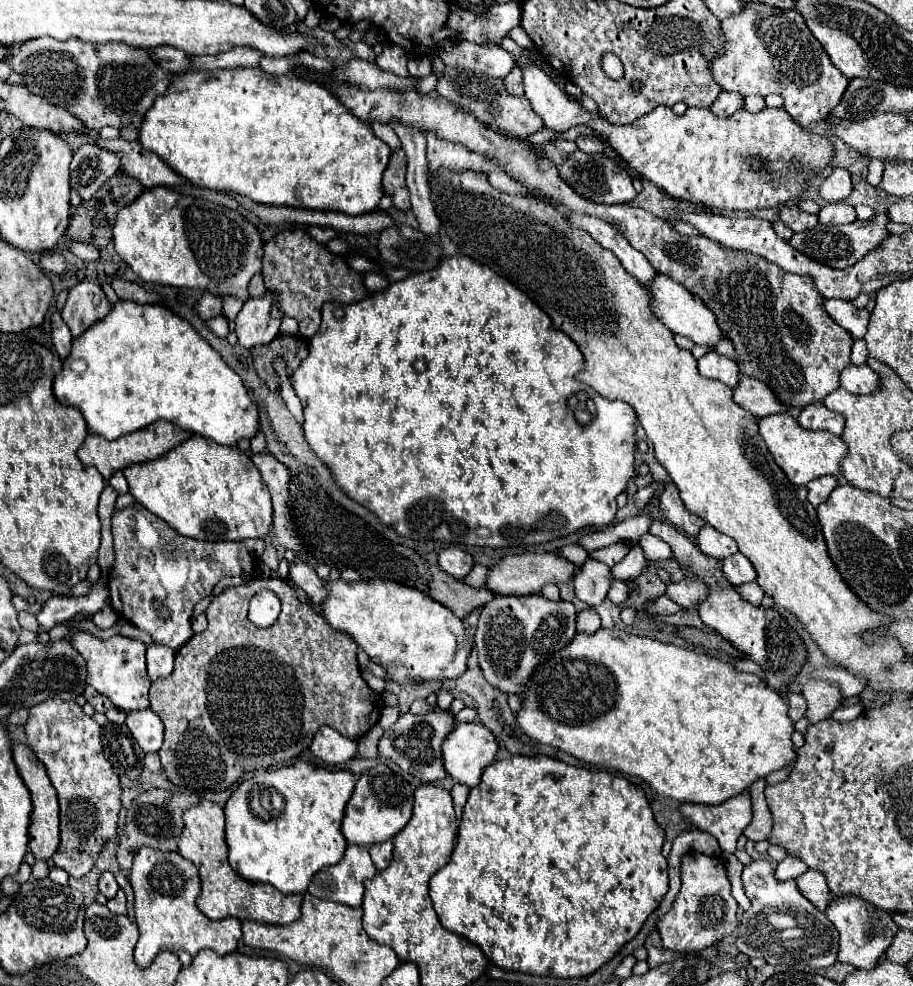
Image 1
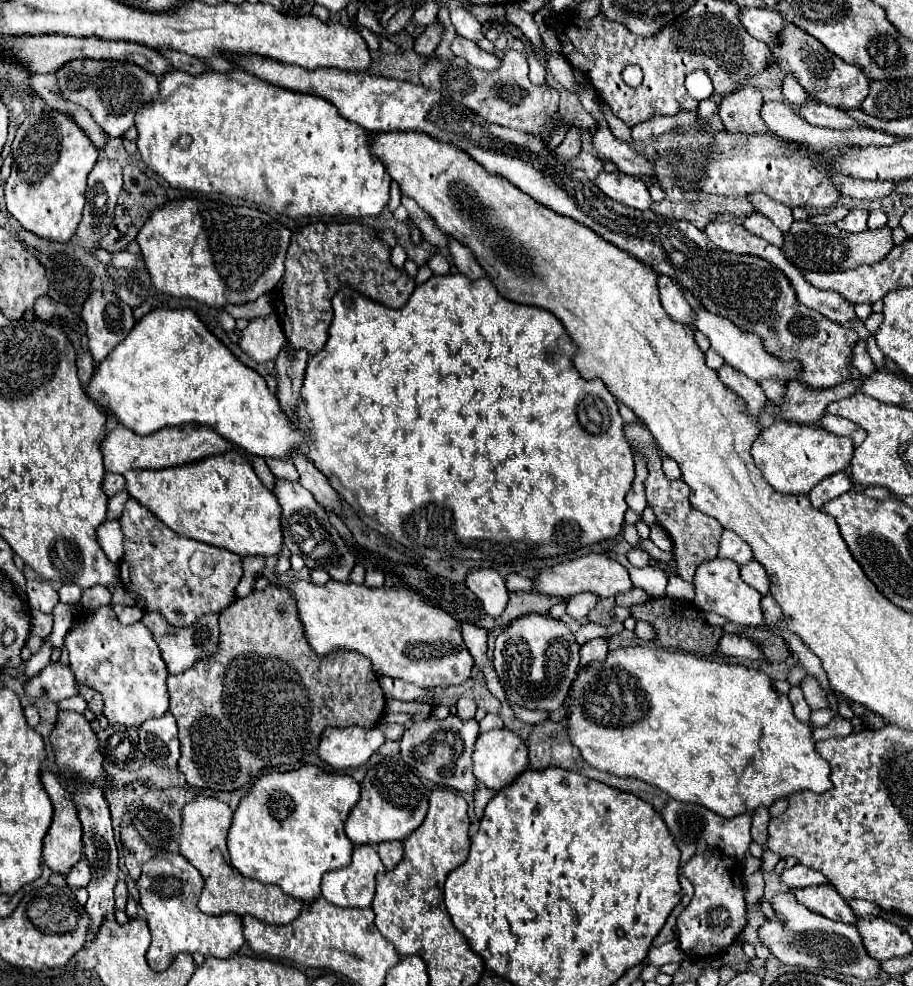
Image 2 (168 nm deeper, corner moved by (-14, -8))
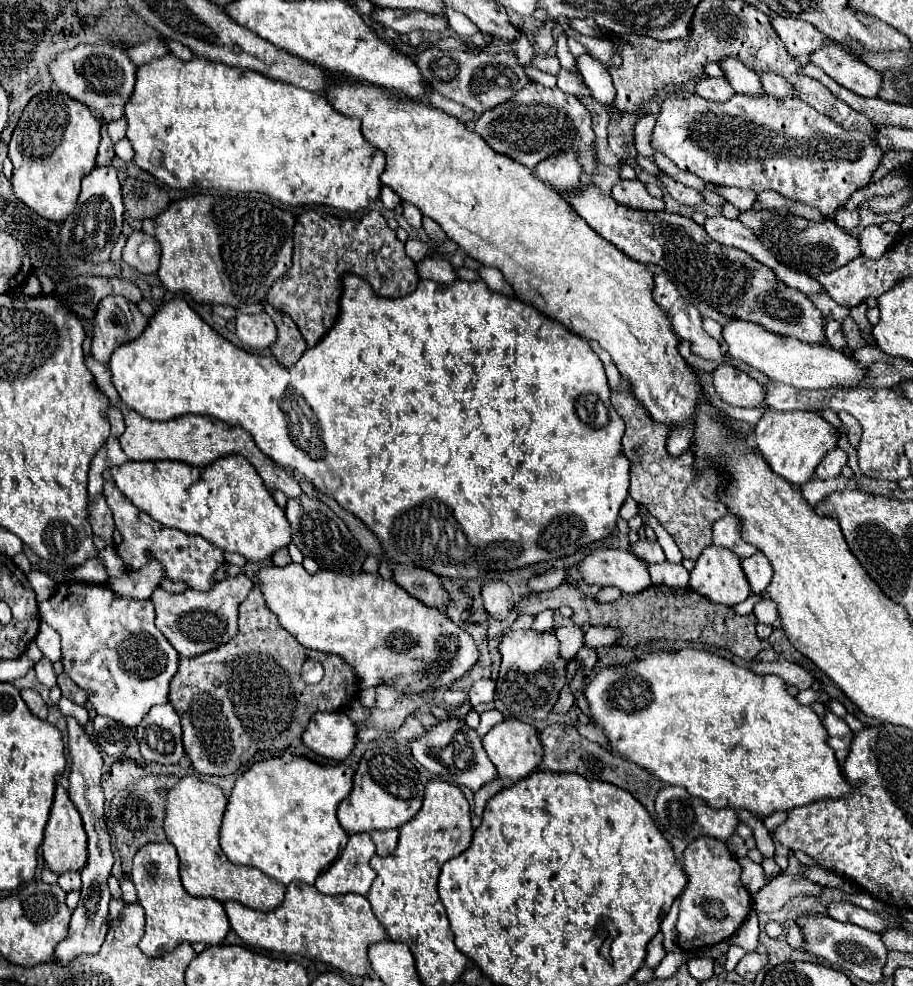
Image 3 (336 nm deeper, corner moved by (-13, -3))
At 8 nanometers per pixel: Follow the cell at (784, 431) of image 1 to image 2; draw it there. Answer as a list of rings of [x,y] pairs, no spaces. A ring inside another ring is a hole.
[[[774,422],[762,430],[752,446],[752,458],[768,484],[784,494],[808,494],[824,478],[846,470],[854,456],[850,438],[832,436],[818,426],[802,426],[794,422]]]

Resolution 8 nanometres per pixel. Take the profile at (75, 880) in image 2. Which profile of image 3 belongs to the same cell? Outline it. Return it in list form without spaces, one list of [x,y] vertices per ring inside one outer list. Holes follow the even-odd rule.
[[[67,871],[63,875],[59,875],[59,881],[57,885],[63,889],[63,891],[79,891],[81,889],[81,877],[77,871]]]

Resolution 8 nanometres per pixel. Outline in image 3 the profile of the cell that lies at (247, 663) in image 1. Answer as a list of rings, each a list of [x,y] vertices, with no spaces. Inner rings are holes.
[[[255,585],[247,599],[239,605],[239,633],[229,643],[195,657],[181,657],[179,671],[171,679],[169,703],[173,703],[177,715],[181,717],[183,743],[185,751],[191,757],[191,763],[201,775],[231,775],[239,769],[241,763],[257,751],[269,751],[273,755],[285,751],[291,741],[301,739],[307,721],[317,711],[339,711],[351,699],[359,695],[353,669],[337,655],[327,655],[301,647],[277,621],[277,617],[263,605],[263,595]],[[307,659],[321,661],[325,675],[319,685],[307,685],[301,681],[301,665]]]

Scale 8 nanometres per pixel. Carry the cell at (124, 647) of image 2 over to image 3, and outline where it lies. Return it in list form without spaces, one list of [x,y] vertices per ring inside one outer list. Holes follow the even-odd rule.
[[[75,581],[63,587],[61,583],[49,599],[39,603],[39,617],[61,635],[63,671],[81,689],[89,691],[89,703],[97,715],[107,715],[125,727],[137,727],[153,705],[167,703],[169,681],[177,673],[179,653],[155,627],[155,609],[149,599],[135,601],[131,597],[119,597],[115,591],[111,591],[109,585]]]

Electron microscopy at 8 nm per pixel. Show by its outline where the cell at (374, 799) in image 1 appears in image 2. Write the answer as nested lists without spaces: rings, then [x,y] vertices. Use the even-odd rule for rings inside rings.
[[[384,758],[368,768],[362,782],[362,798],[352,808],[344,830],[356,846],[378,846],[382,842],[404,840],[424,822],[426,810],[428,790],[424,788],[420,778],[412,770],[408,770],[408,766],[404,766],[398,758]]]

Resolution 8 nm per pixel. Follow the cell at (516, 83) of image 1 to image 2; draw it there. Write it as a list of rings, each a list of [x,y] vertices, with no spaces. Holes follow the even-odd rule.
[[[534,56],[528,58],[528,64],[530,64],[530,80],[532,80],[532,84],[538,84],[538,86],[544,84],[546,82],[546,68]]]

